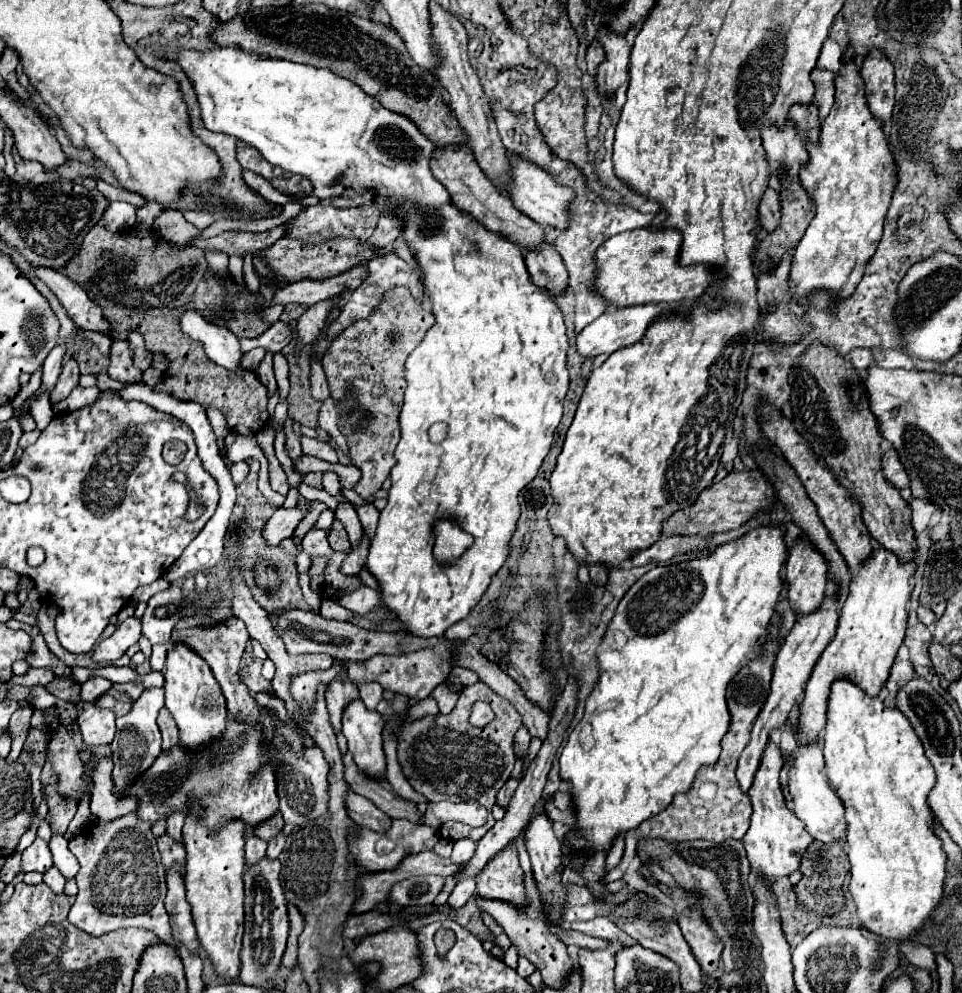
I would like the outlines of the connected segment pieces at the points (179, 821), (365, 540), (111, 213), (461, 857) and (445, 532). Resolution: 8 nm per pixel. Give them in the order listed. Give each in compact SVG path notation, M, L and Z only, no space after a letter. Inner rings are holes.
M173 811L167 815L167 833L177 837L177 839L183 839L181 835L181 829L183 829L183 821L185 821L185 813L183 811Z
M363 531L363 537L361 537L357 549L351 549L351 553L341 563L341 573L347 577L359 575L359 571L363 569L365 559L367 559L367 549L369 549L369 535Z
M123 201L111 203L109 209L105 211L103 225L113 233L131 229L135 225L135 207L131 203L123 203Z
M459 839L459 841L455 843L455 847L453 847L451 857L453 857L455 861L459 861L459 863L467 863L467 861L473 857L475 847L477 847L477 843L475 843L473 839Z
M439 521L435 535L435 557L439 561L457 561L473 543L473 537L469 533L461 533L461 527L453 521Z

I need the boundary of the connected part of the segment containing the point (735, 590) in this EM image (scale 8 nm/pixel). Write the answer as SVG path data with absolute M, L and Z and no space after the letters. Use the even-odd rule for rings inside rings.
M761 527L755 529L751 533L747 533L745 537L725 543L701 557L695 557L691 561L685 563L677 563L677 565L667 565L667 567L655 567L649 573L645 573L629 591L627 595L621 599L617 613L613 617L613 621L609 623L607 635L599 645L599 683L595 685L593 693L587 699L585 705L585 715L581 719L581 723L573 729L573 733L569 735L567 745L563 747L561 753L561 777L563 781L571 781L573 785L573 803L575 803L575 811L577 811L577 835L581 835L583 839L587 839L587 845L591 851L605 851L611 843L613 837L635 829L639 823L643 823L645 819L651 819L653 815L661 813L671 801L673 795L679 791L687 791L697 775L697 769L701 765L713 765L717 761L717 755L721 753L721 739L725 735L725 731L729 729L729 711L727 711L727 699L725 699L725 689L731 683L733 675L737 675L737 671L749 661L753 659L753 655L757 655L757 647L761 645L761 639L765 639L765 629L769 627L773 615L775 615L775 603L781 591L781 567L785 565L785 557L787 557L787 547L783 541L783 533L779 527ZM583 729L591 731L591 737L595 739L595 745L589 751L583 751L581 747L581 733Z

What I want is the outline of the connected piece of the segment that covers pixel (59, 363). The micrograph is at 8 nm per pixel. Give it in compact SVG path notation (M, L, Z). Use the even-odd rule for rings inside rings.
M59 343L45 359L43 363L43 381L41 381L41 387L45 387L47 391L53 389L53 383L57 383L57 375L63 367L63 359L67 355L67 345L65 343Z

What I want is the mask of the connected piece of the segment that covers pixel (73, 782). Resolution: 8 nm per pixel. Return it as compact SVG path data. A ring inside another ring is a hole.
M75 725L73 733L65 731L65 727L59 727L59 733L51 737L49 749L47 749L47 757L53 763L53 771L59 777L59 781L57 781L59 793L63 793L65 797L75 797L75 799L79 799L81 793L87 789L87 781L91 781L91 771L93 771L93 765L97 763L97 759L103 757L105 753L111 753L109 745L91 747L95 751L95 757L91 759L91 763L89 763L89 767L85 771L85 765L77 755L79 747L87 749L87 745L83 745L81 733L79 733L79 729ZM83 775L87 775L87 781L83 779Z

